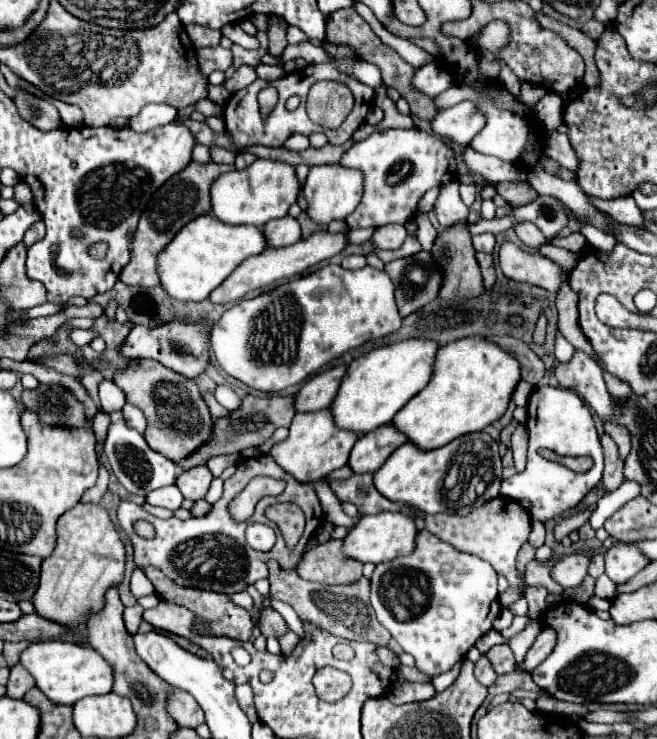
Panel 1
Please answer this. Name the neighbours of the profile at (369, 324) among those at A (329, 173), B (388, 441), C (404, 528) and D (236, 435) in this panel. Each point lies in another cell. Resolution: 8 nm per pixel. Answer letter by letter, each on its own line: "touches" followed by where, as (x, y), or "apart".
A: apart
B: apart
C: apart
D: touches (269, 394)

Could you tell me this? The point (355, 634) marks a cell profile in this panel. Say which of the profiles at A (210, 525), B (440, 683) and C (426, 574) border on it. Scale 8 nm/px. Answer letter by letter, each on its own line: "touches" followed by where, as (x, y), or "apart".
A: touches (281, 565)
B: apart
C: touches (374, 612)

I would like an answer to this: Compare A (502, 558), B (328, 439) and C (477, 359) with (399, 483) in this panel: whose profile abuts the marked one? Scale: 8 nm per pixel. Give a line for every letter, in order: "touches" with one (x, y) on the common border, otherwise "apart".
A: touches (460, 514)
B: apart
C: touches (444, 444)

